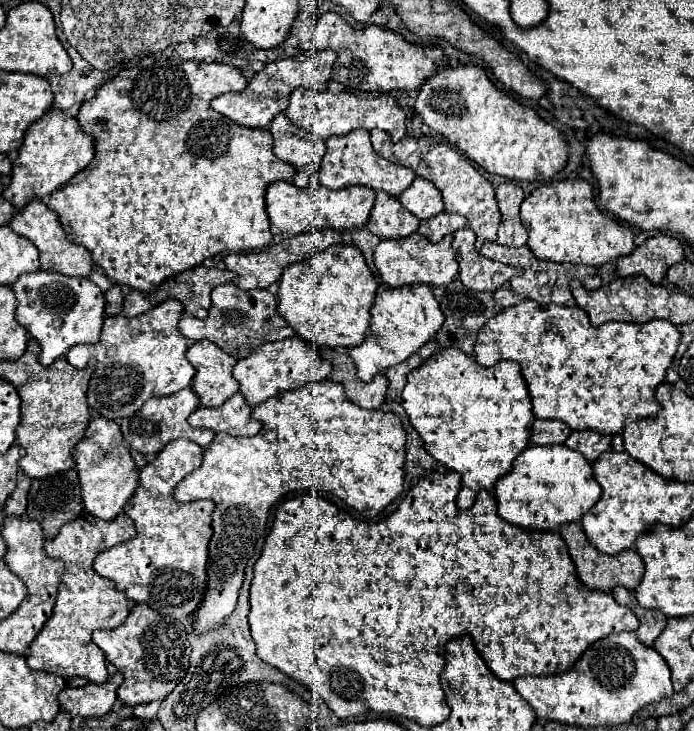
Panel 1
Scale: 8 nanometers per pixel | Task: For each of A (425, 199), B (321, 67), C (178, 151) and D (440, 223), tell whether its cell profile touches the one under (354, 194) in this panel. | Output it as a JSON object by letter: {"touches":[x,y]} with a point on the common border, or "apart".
{"A":"apart","B":"apart","C":{"touches":[265,194]},"D":"apart"}

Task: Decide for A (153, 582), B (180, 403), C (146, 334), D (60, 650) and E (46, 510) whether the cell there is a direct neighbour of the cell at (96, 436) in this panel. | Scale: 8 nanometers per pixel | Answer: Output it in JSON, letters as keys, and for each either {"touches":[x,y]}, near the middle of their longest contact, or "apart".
{"A":{"touches":[133,492]},"B":{"touches":[122,435]},"C":{"touches":[108,418]},"D":{"touches":[102,518]},"E":{"touches":[80,489]}}

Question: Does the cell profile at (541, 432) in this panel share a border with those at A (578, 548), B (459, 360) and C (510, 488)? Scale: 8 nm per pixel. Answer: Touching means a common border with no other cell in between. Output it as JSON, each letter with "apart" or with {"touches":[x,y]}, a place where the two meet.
{"A":"apart","B":{"touches":[531,430]},"C":{"touches":[546,444]}}

